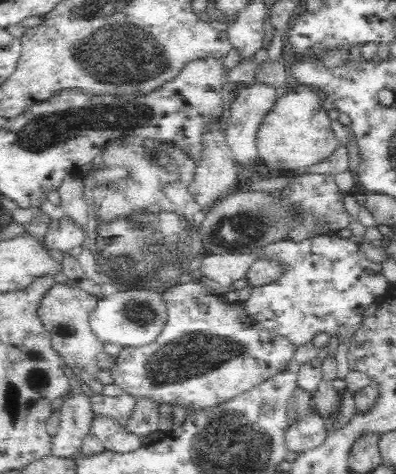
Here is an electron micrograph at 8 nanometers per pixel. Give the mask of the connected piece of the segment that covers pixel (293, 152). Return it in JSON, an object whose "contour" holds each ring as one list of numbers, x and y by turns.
{"contour":[[300,84,298,88,289,88,288,92,281,96,268,110,262,118,262,122,258,124,256,130,256,152,258,158,263,160,264,164,276,169,281,173,294,168,304,168,318,164,327,156,330,156,339,142,334,136,334,131,330,127,330,119,326,114,326,109,322,108,323,95,315,90,312,86]]}

